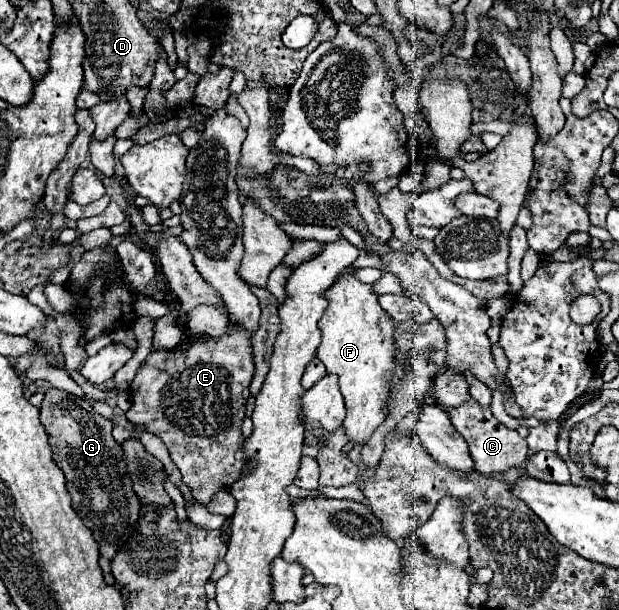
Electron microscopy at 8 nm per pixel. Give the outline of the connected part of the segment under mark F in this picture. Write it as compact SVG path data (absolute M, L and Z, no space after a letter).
M345 270L335 286L325 292L329 306L321 318L323 342L317 356L327 372L339 376L339 388L345 400L347 418L343 430L351 444L365 446L377 426L385 420L385 400L389 394L389 380L397 362L397 348L393 344L395 324L389 314L379 306L377 294L371 284L361 284Z

